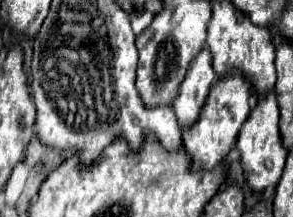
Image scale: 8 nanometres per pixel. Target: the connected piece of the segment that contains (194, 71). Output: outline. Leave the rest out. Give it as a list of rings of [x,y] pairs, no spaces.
[[[201,50],[201,54],[197,54],[197,58],[193,58],[189,64],[185,80],[179,86],[177,100],[173,100],[173,110],[177,114],[179,126],[191,126],[197,120],[215,78],[217,74],[211,66],[209,50]]]

